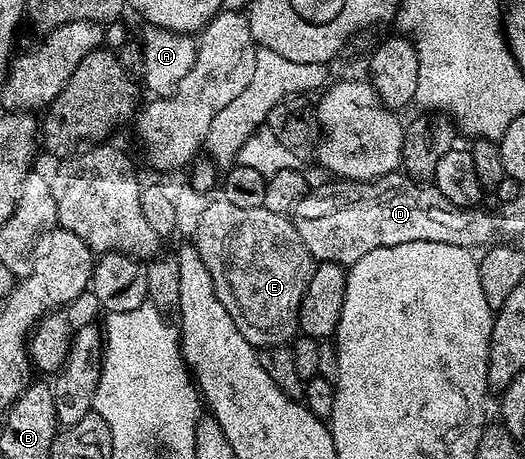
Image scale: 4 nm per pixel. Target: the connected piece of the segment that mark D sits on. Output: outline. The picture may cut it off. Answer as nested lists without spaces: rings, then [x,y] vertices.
[[[400,171],[368,181],[340,178],[326,181],[319,186],[314,185],[293,211],[299,238],[303,238],[303,246],[307,246],[314,261],[322,264],[352,266],[359,262],[359,258],[363,258],[363,254],[371,254],[371,250],[403,245],[406,242],[442,242],[475,250],[490,245],[495,234],[498,235],[499,232],[496,217],[492,217],[484,208],[459,208],[448,202],[436,186],[412,180]]]

